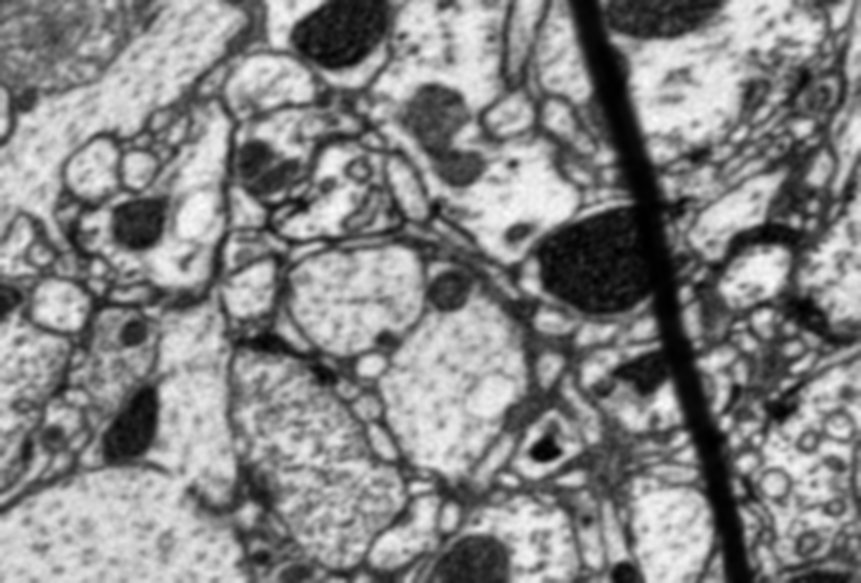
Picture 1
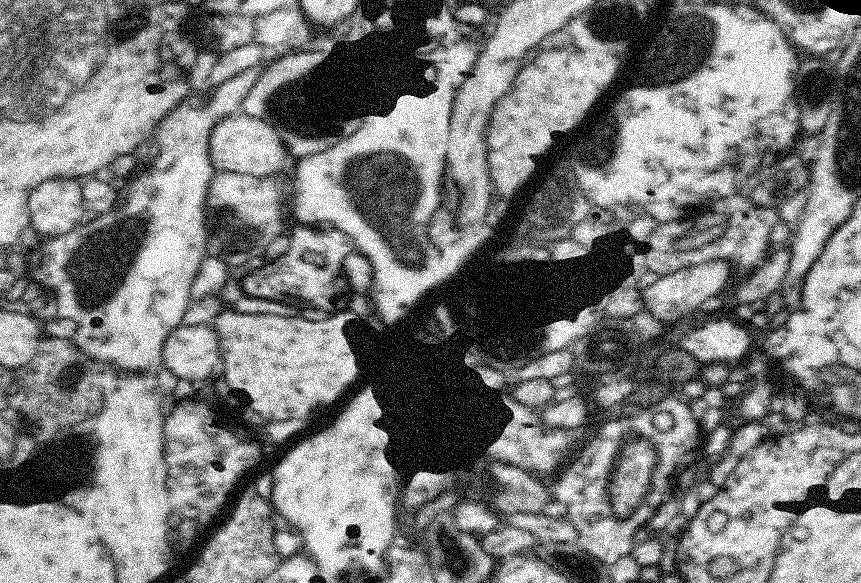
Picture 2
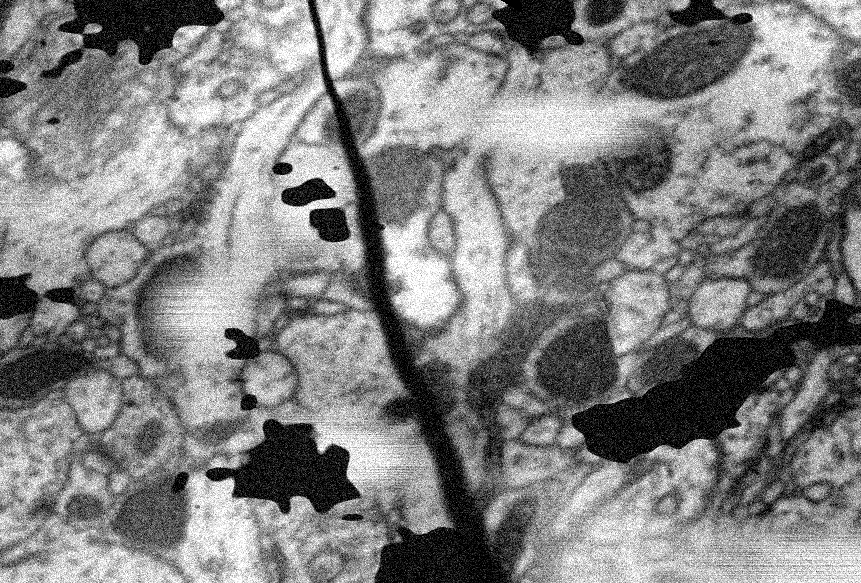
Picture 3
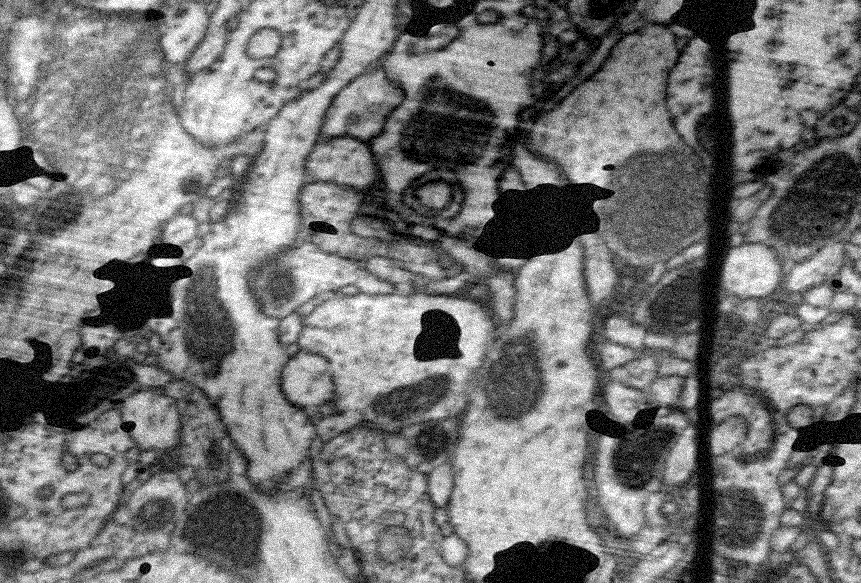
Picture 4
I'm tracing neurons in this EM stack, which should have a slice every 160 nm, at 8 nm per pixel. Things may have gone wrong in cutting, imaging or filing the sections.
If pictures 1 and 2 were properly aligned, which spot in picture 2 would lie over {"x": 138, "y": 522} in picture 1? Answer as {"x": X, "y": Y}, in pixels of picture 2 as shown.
{"x": 59, "y": 551}

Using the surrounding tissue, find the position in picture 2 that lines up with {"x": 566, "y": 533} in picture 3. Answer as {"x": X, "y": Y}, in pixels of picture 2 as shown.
{"x": 493, "y": 483}

